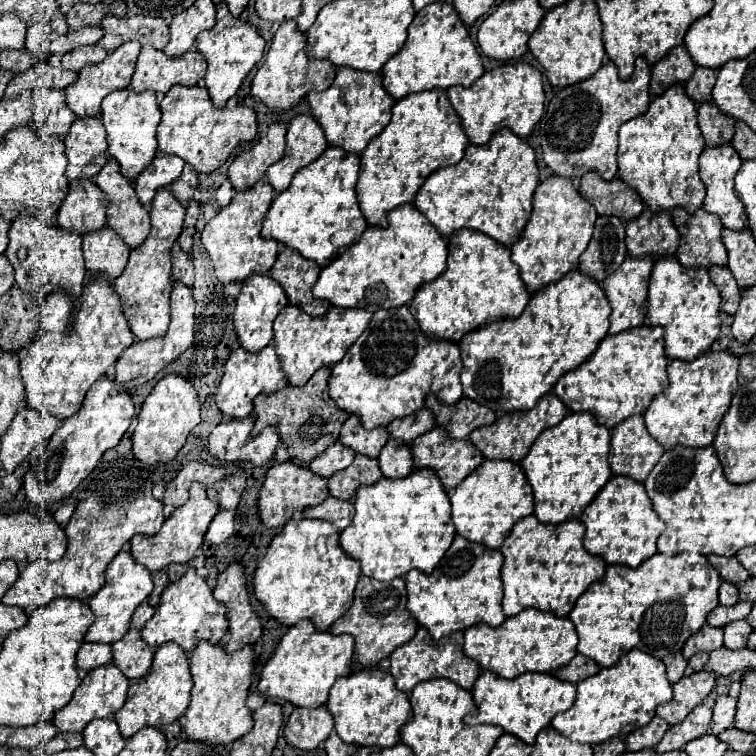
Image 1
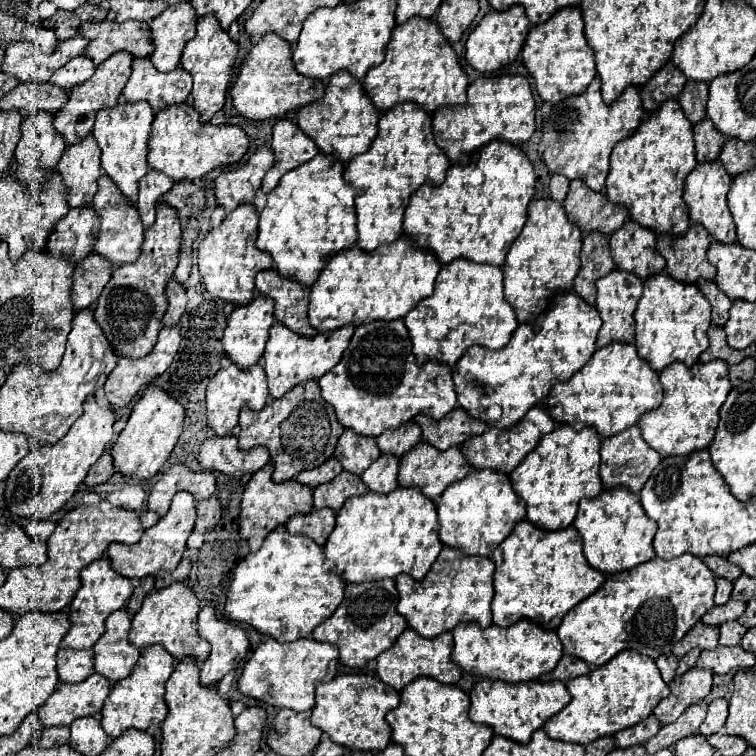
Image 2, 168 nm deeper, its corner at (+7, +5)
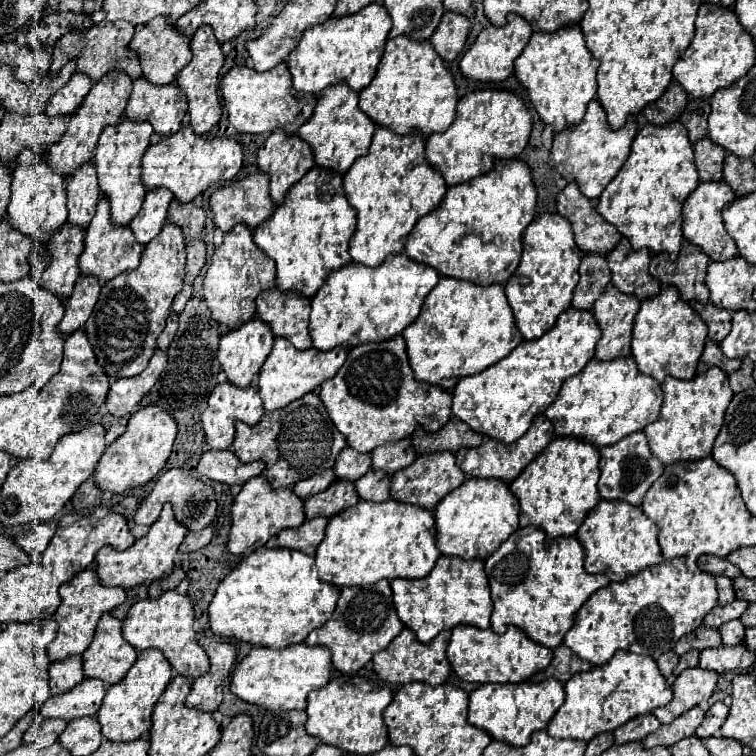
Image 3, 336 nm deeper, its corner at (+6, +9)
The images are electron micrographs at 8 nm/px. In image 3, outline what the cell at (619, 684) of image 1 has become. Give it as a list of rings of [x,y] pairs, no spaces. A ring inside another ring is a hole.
[[[618,651],[606,665],[594,667],[586,673],[576,673],[570,677],[570,681],[566,681],[564,689],[566,701],[546,729],[550,737],[556,739],[590,741],[594,735],[614,731],[638,715],[646,715],[656,707],[664,707],[672,699],[672,689],[658,671],[656,661],[630,651]]]

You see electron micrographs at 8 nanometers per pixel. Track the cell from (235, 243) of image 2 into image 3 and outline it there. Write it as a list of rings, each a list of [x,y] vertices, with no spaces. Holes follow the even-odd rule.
[[[234,225],[234,229],[224,235],[222,245],[214,251],[212,263],[204,275],[204,299],[212,317],[228,329],[236,329],[236,325],[242,325],[256,315],[256,297],[270,287],[274,287],[274,261],[258,251],[248,225]]]

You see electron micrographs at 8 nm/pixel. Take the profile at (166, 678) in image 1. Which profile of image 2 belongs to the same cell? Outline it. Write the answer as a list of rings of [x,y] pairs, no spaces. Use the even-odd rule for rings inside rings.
[[[161,645],[145,647],[133,673],[111,687],[111,693],[101,709],[101,727],[111,739],[119,737],[127,729],[147,731],[149,725],[161,723],[167,717],[167,705],[163,695],[165,695],[165,681],[173,673],[173,661],[175,659],[165,651],[165,647]]]

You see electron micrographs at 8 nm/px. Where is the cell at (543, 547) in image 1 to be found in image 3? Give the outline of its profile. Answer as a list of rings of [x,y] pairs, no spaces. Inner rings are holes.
[[[524,527],[518,529],[512,537],[508,537],[486,561],[486,575],[492,589],[492,625],[496,633],[506,633],[508,627],[520,627],[532,637],[534,641],[554,649],[562,643],[566,631],[572,627],[576,611],[582,607],[582,603],[588,601],[588,597],[598,591],[600,587],[606,587],[610,583],[608,577],[602,575],[590,575],[584,569],[584,549],[574,535],[566,537],[550,537],[548,533],[542,533],[542,529]]]

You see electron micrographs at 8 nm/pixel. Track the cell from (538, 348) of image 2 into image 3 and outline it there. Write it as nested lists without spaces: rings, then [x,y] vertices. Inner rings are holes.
[[[566,309],[554,323],[554,327],[538,339],[522,341],[508,357],[490,365],[482,373],[462,377],[452,391],[452,413],[466,421],[470,429],[494,437],[502,443],[520,439],[532,419],[542,415],[560,391],[560,385],[580,373],[584,365],[594,357],[596,343],[602,331],[592,311]]]

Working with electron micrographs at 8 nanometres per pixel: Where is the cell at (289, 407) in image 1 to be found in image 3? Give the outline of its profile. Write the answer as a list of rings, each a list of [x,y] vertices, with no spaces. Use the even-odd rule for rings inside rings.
[[[306,393],[282,409],[264,413],[256,425],[236,421],[236,437],[232,443],[232,451],[240,461],[248,463],[262,459],[266,463],[266,477],[274,489],[292,487],[300,479],[312,477],[322,469],[330,469],[344,447],[346,441],[342,433],[338,433],[334,427],[324,403],[316,393]]]

